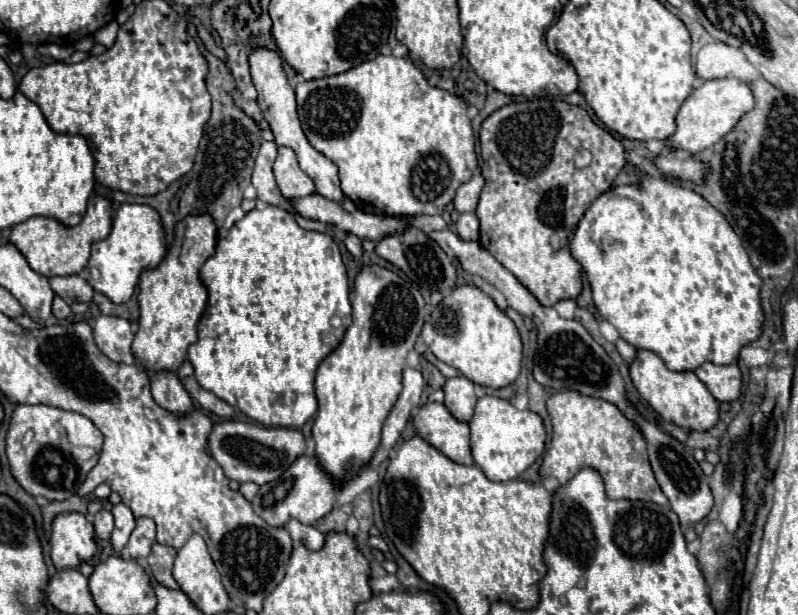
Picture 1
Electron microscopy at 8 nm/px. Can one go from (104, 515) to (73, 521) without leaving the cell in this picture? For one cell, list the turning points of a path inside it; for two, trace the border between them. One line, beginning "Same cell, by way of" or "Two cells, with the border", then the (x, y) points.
Two cells, with the border (91, 518), (92, 524), (94, 525), (95, 539), (98, 541)

